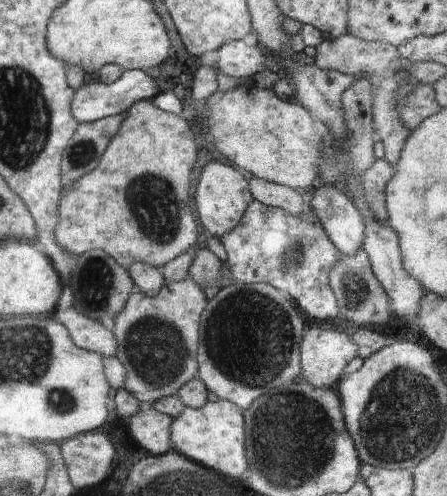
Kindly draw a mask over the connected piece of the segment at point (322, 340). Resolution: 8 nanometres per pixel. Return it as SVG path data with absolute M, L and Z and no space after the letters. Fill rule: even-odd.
M311 327L306 332L305 340L302 343L302 378L314 388L328 388L332 386L348 362L357 357L358 346L352 342L351 336L346 332L339 332L336 329Z

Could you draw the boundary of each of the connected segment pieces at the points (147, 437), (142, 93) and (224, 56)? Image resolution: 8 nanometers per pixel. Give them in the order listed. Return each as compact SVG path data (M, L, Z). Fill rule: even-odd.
M153 404L132 416L128 422L135 440L152 455L162 455L174 450L172 428L175 418L160 412Z
M143 69L128 70L126 74L114 84L106 84L105 82L90 82L90 84L82 85L75 91L73 102L73 113L81 123L91 123L109 116L118 116L119 114L128 113L131 108L143 100L153 101L154 98L163 93L162 87L158 86L156 79L150 76Z
M231 40L219 50L217 64L227 75L245 79L254 74L262 62L264 58L256 46L246 46L243 40Z

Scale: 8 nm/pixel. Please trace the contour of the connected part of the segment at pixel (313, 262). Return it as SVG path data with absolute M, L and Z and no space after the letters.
M252 200L245 219L222 238L229 254L228 266L236 282L264 283L286 292L298 301L299 307L314 320L334 320L340 316L337 295L330 284L330 272L341 252L334 246L321 220L307 204L300 216L292 216L281 208Z

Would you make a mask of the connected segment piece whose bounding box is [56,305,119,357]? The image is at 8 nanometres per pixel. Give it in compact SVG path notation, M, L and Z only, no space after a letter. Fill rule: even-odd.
M72 305L56 314L59 321L65 324L72 333L74 342L90 352L98 352L103 357L117 356L118 337L102 321L98 321Z

